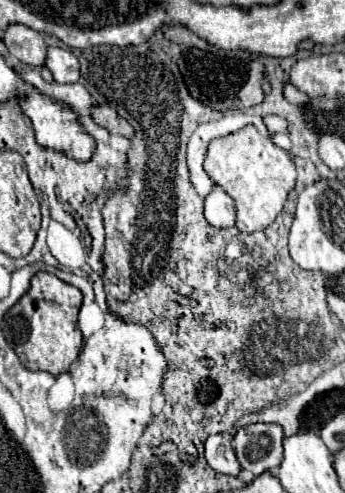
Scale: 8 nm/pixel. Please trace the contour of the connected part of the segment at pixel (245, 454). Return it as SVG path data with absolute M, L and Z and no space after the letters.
M254 423L240 427L234 435L234 449L236 455L240 457L242 469L252 471L254 475L260 475L264 471L276 471L282 461L282 427L276 423Z

